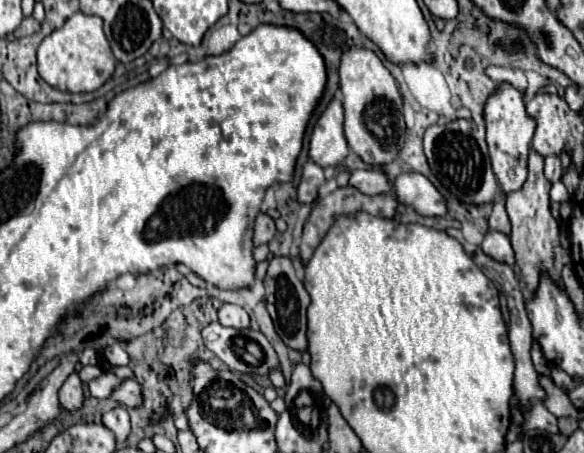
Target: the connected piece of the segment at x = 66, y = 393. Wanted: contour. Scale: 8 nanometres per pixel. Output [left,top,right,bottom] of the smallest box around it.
[60,373,84,411]

